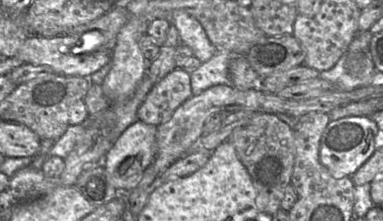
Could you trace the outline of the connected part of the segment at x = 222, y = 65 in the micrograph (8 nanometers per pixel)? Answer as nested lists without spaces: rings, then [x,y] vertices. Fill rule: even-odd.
[[[216,52],[215,55],[190,74],[192,95],[196,96],[210,87],[217,85],[232,86],[229,64],[240,55],[229,52]]]

